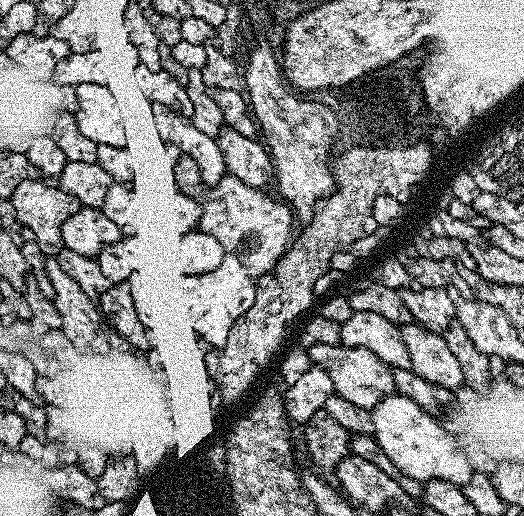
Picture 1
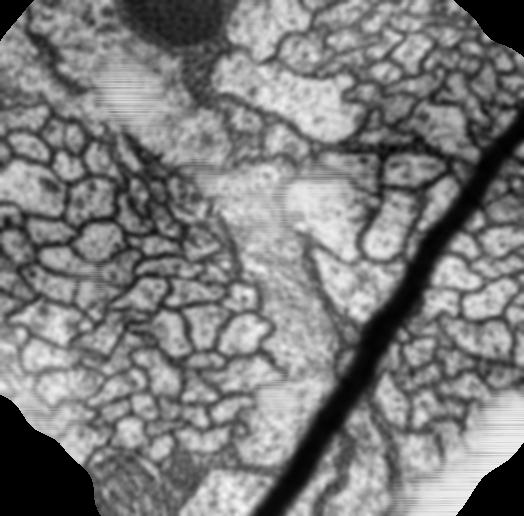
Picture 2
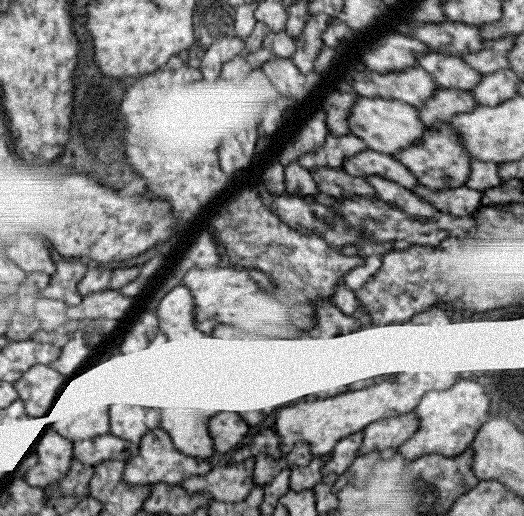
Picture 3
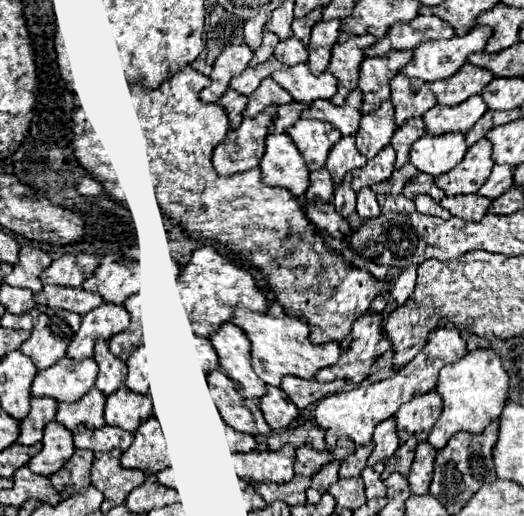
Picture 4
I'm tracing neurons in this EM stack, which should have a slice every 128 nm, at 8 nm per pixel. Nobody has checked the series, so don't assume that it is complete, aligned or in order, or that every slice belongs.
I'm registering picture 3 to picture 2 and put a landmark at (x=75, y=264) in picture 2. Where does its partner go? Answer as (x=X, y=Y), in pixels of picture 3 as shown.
(x=374, y=83)

